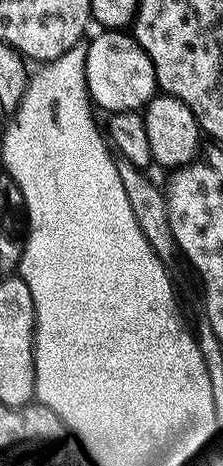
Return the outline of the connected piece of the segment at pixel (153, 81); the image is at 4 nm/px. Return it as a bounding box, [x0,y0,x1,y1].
[87,30,160,114]

